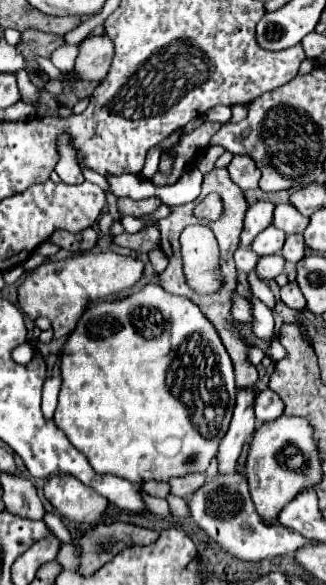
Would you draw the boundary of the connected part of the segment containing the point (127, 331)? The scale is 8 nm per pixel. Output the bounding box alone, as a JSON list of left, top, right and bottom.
[53,283,235,483]

